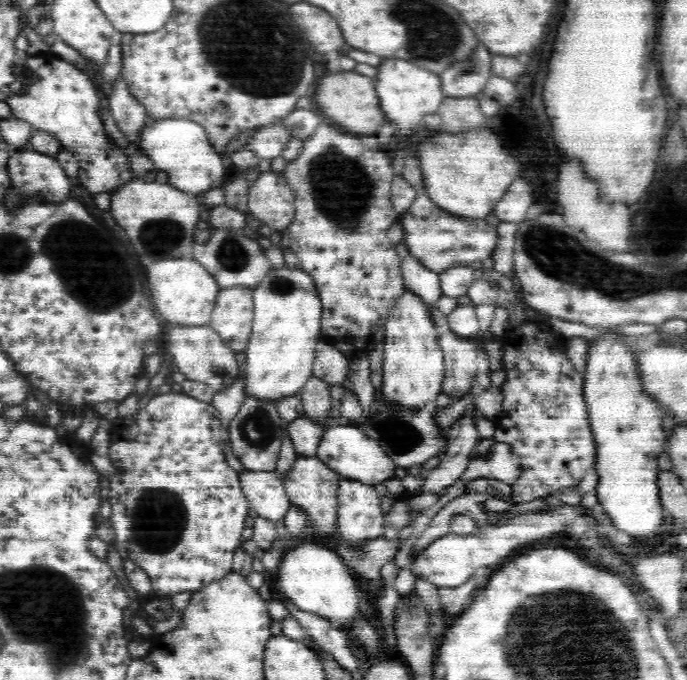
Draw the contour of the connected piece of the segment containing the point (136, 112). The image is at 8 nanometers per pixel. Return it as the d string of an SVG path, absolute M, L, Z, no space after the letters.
M120 78L112 84L112 92L107 96L112 118L118 129L124 134L131 149L135 149L141 128L150 119L147 117L146 107L130 93L126 81Z

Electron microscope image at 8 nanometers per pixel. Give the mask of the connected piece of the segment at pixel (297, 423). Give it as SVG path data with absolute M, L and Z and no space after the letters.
M306 415L286 423L286 433L292 439L297 456L317 457L318 444L324 434L324 425Z

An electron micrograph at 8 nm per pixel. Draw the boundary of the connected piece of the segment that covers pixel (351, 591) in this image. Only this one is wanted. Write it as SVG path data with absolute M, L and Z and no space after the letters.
M306 541L284 552L276 584L277 590L296 608L327 618L341 628L355 621L362 609L358 581L335 552L318 541Z

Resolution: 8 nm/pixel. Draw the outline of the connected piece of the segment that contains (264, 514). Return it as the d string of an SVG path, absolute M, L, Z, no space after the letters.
M245 468L239 472L238 478L254 516L274 522L284 518L292 503L275 471L249 471Z

